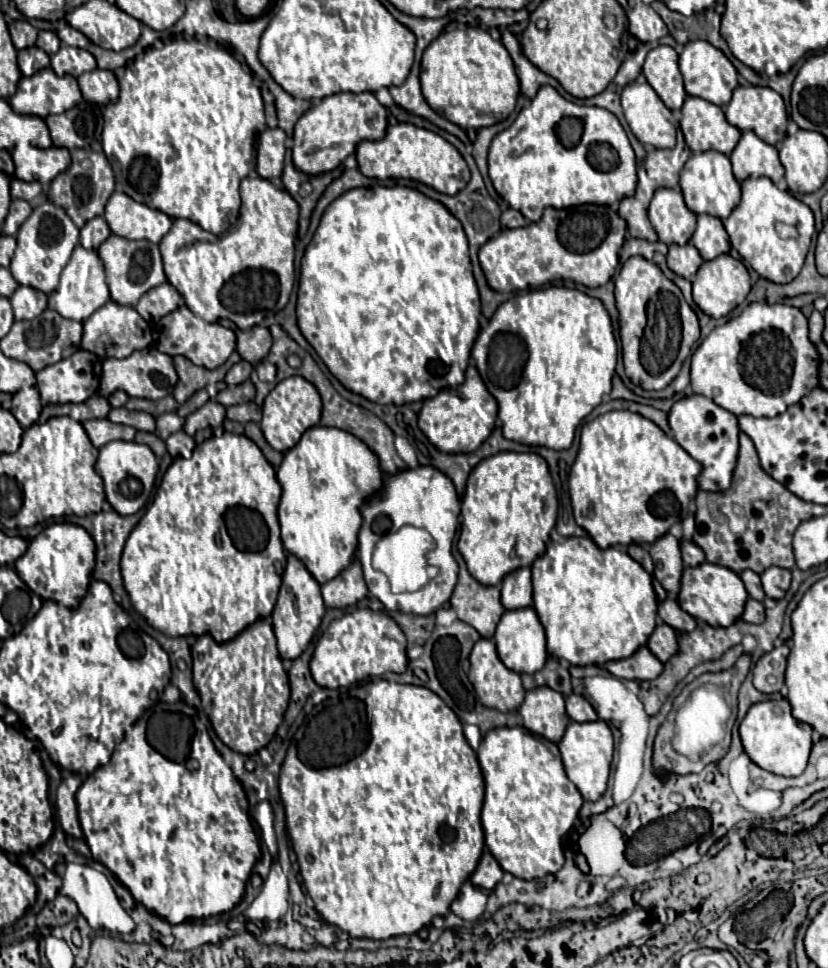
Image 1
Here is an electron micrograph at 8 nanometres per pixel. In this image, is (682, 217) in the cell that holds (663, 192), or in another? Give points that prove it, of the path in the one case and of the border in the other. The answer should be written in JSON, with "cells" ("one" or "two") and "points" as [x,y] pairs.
{"cells":"one","points":[[678,203]]}

